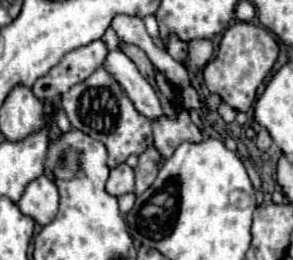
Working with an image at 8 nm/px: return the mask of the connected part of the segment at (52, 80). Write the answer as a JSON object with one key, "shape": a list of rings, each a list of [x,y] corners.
{"shape":[[[94,40],[82,48],[68,52],[46,76],[36,80],[32,92],[40,100],[56,100],[74,84],[86,80],[106,58],[108,48],[102,40]]]}

